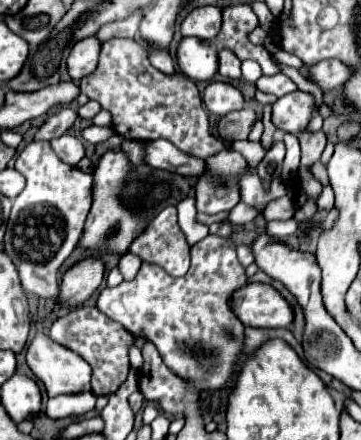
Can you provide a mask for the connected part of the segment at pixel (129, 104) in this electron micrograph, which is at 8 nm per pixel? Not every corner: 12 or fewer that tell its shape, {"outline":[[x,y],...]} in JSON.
{"outline":[[135,40],[103,42],[79,82],[121,138],[223,146],[193,80],[165,76]]}

